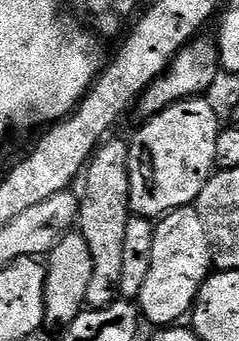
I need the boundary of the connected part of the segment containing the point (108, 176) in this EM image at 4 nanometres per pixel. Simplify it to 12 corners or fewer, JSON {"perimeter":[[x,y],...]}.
{"perimeter":[[128,141],[85,169],[77,230],[93,254],[87,308],[120,299]]}

